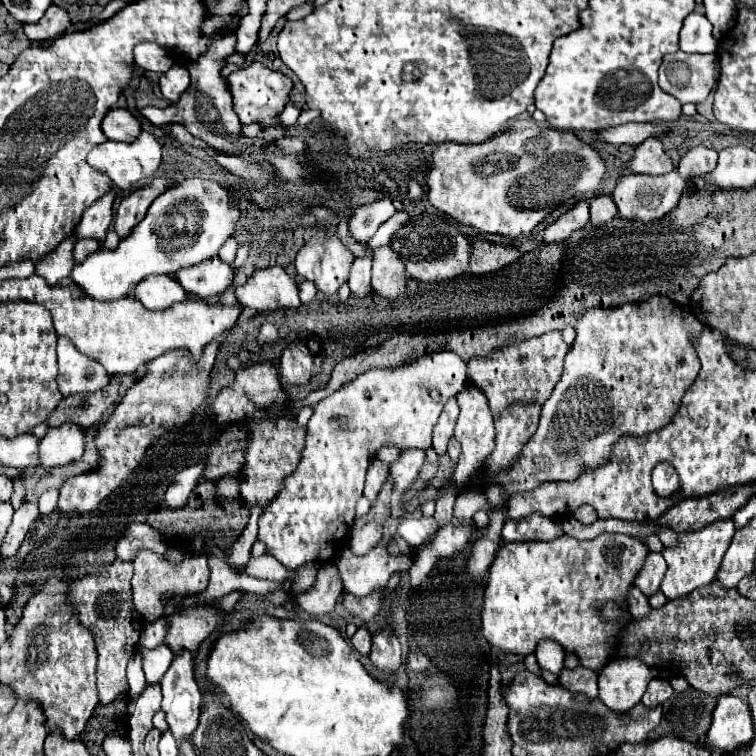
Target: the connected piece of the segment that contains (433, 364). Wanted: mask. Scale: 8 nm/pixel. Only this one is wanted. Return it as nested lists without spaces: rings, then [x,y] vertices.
[[[442,350],[418,358],[408,366],[372,368],[346,382],[328,398],[320,400],[314,406],[314,414],[308,422],[306,446],[294,474],[284,478],[282,490],[264,508],[258,520],[258,540],[266,544],[268,554],[272,554],[286,568],[296,569],[317,560],[318,556],[324,554],[324,550],[334,552],[340,550],[342,544],[346,546],[346,538],[354,524],[354,506],[362,498],[364,478],[370,462],[376,458],[376,452],[390,444],[398,448],[430,448],[432,428],[438,420],[438,414],[444,410],[448,398],[454,398],[466,388],[466,382],[466,362],[458,354]]]

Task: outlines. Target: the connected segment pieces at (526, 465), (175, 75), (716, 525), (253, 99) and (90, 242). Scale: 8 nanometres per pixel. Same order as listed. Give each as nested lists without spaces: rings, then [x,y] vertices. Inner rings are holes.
[[[648,298],[646,302],[632,302],[632,304],[624,304],[624,306],[618,306],[618,308],[590,308],[578,322],[576,326],[576,338],[574,338],[574,344],[564,360],[564,370],[562,370],[562,376],[560,380],[556,382],[554,390],[552,390],[552,396],[546,400],[546,404],[542,406],[542,412],[540,412],[540,424],[538,424],[538,430],[534,432],[534,436],[528,440],[528,444],[524,446],[518,462],[508,470],[508,472],[502,472],[498,476],[498,482],[504,484],[504,490],[508,494],[514,494],[514,492],[524,492],[524,490],[534,490],[540,482],[544,480],[574,480],[580,472],[580,468],[588,466],[588,468],[594,468],[602,462],[606,462],[606,458],[610,456],[610,448],[612,444],[616,444],[616,440],[624,434],[634,434],[634,436],[642,436],[642,434],[650,434],[650,432],[656,432],[660,428],[664,428],[676,414],[680,402],[682,402],[682,396],[686,394],[686,390],[690,390],[690,386],[694,384],[696,376],[698,376],[698,370],[700,370],[700,362],[698,362],[698,356],[696,356],[696,346],[694,346],[694,338],[698,336],[698,330],[702,330],[702,322],[698,320],[698,316],[690,310],[686,310],[684,306],[678,306],[676,302],[670,302],[670,298]]]
[[[174,64],[168,72],[160,76],[160,90],[164,98],[180,98],[180,94],[188,88],[188,70],[182,64]]]
[[[718,520],[718,522],[712,522],[710,526],[706,526],[702,532],[680,534],[678,536],[678,546],[676,548],[666,548],[662,552],[662,556],[668,562],[668,570],[666,570],[666,576],[662,580],[660,590],[666,594],[666,598],[668,600],[682,598],[682,596],[690,594],[692,590],[710,584],[716,578],[722,556],[728,550],[734,532],[736,532],[736,528],[734,528],[732,520]]]
[[[252,62],[252,64],[232,72],[227,77],[227,81],[232,98],[234,98],[234,112],[238,114],[242,124],[250,124],[250,122],[260,122],[262,126],[274,124],[276,114],[284,108],[286,98],[292,90],[290,78],[266,68],[262,62]]]
[[[76,238],[74,242],[74,260],[82,262],[90,252],[98,250],[100,242],[94,242],[94,238]]]

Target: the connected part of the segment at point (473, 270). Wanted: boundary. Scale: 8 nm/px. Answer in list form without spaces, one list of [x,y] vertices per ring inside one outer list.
[[[478,238],[472,242],[472,258],[470,258],[468,272],[470,274],[496,272],[518,258],[520,258],[520,250],[516,246],[488,242],[486,238]]]

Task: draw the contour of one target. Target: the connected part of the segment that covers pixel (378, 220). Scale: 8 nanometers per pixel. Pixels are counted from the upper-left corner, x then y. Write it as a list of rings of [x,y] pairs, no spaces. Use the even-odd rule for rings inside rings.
[[[382,198],[382,200],[376,200],[372,204],[364,204],[364,206],[356,208],[348,226],[350,226],[350,232],[356,240],[366,242],[378,230],[378,226],[394,214],[396,214],[396,208],[394,208],[392,200]]]

